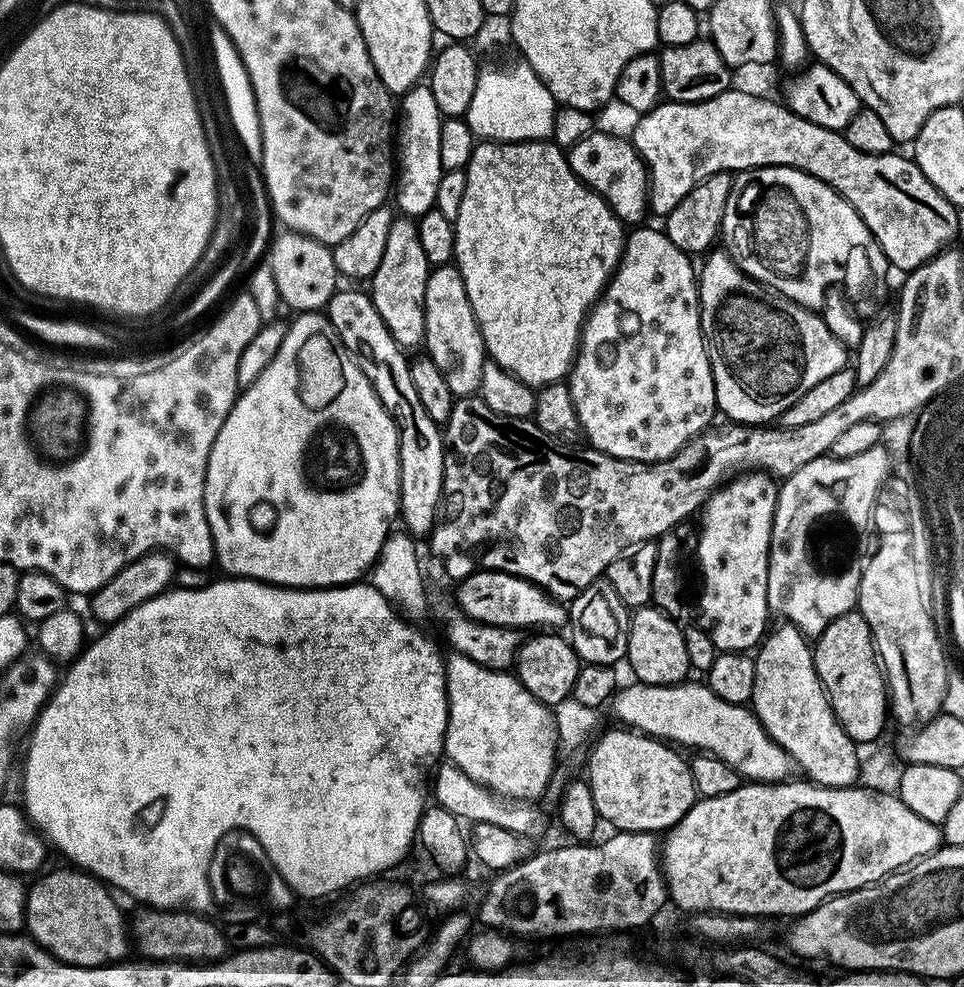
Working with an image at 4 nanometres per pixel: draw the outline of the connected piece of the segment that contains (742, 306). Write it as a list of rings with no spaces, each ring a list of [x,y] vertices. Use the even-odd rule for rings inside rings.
[[[709,251],[703,257],[704,265],[698,268],[700,329],[712,367],[716,407],[729,416],[729,421],[764,426],[794,406],[794,402],[798,402],[798,398],[802,398],[802,394],[817,382],[822,382],[822,378],[830,378],[830,374],[842,370],[849,363],[850,352],[842,342],[838,342],[838,338],[834,338],[834,334],[830,334],[830,326],[826,326],[819,311],[779,296],[765,284],[747,276],[727,251],[716,251]]]

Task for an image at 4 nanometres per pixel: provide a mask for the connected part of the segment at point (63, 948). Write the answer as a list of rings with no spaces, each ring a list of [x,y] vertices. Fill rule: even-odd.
[[[64,866],[61,872],[47,872],[33,888],[31,885],[27,889],[28,905],[24,907],[27,935],[68,964],[102,966],[125,959],[130,952],[130,928],[111,896],[113,893],[83,870]]]

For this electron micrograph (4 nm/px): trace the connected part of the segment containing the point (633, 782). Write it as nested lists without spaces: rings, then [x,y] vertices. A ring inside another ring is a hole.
[[[616,726],[613,732],[595,737],[596,745],[588,756],[588,773],[586,779],[596,807],[596,815],[601,821],[613,824],[613,829],[621,832],[663,833],[678,823],[691,810],[698,797],[692,769],[687,759],[679,756],[675,747],[665,741],[643,735],[635,730],[625,730]]]

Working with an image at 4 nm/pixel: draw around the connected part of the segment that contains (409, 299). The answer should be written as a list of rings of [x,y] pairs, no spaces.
[[[403,214],[397,215],[390,226],[390,235],[386,241],[386,251],[382,254],[382,262],[378,265],[378,270],[374,270],[370,281],[370,295],[378,314],[382,314],[382,322],[390,330],[394,342],[398,342],[405,350],[420,348],[424,343],[424,331],[426,330],[426,282],[430,265],[426,258],[426,253],[422,250],[421,239],[417,221]]]

